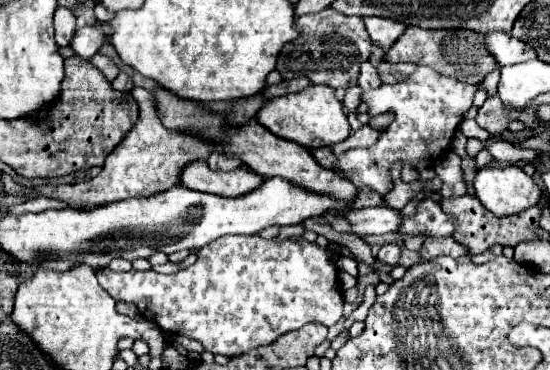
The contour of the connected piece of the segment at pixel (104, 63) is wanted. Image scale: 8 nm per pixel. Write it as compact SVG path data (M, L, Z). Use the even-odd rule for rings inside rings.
M96 53L96 55L90 59L90 63L92 63L96 69L100 69L108 81L112 81L112 79L120 73L120 69L118 69L108 57L104 57L104 55L100 55L100 53Z

